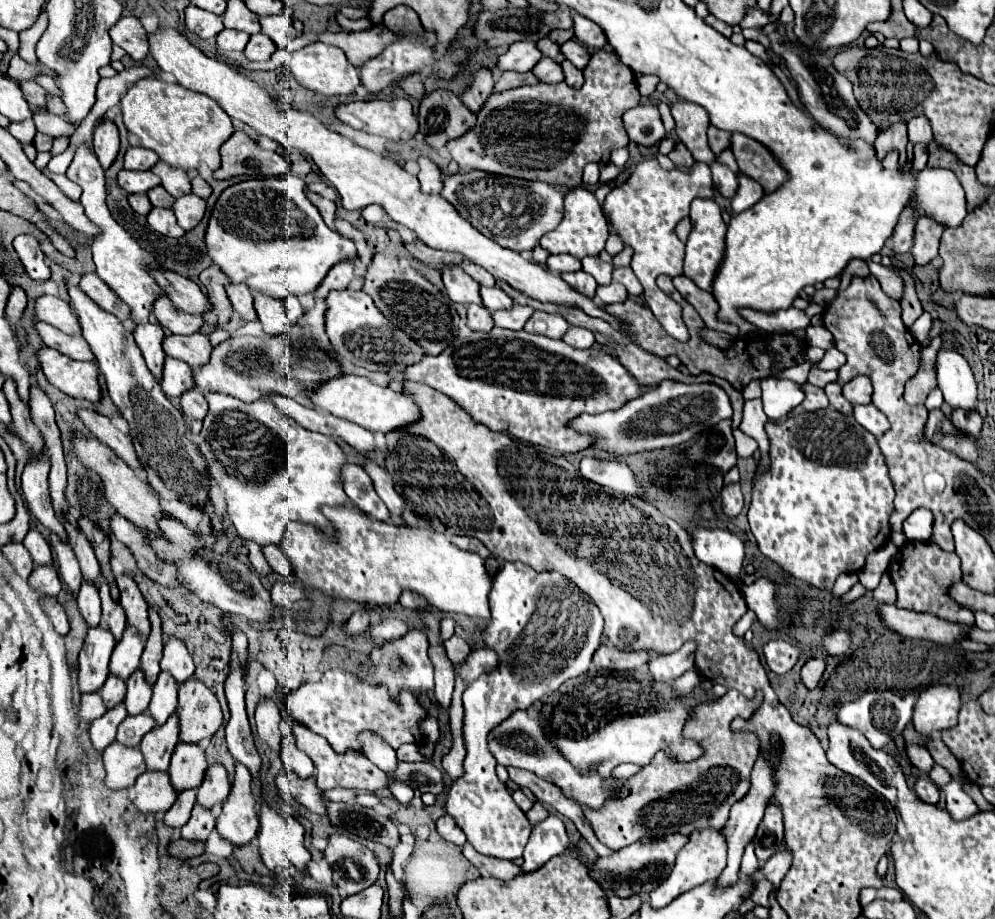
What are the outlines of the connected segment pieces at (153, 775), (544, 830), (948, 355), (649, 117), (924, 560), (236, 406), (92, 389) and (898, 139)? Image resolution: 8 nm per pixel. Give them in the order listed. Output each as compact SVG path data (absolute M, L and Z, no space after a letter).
M144 772L142 776L138 776L134 790L134 804L140 808L140 812L166 812L178 796L168 772Z
M546 818L544 822L538 822L532 828L522 855L522 870L534 872L544 866L550 858L564 854L570 848L574 848L574 844L568 840L564 822L560 818Z
M940 348L936 354L936 378L938 388L944 392L944 400L962 410L972 410L978 406L976 382L968 362L956 350Z
M638 104L636 108L630 108L624 114L624 126L630 140L642 146L652 146L666 134L656 104Z
M932 540L906 542L896 552L896 556L892 558L888 574L890 574L890 578L896 586L896 592L898 592L896 606L906 608L906 610L914 610L914 612L930 612L930 614L936 614L936 616L940 616L944 620L950 620L950 622L964 622L968 626L975 625L974 612L960 606L948 594L950 586L962 580L960 558L956 554L944 552Z
M206 394L206 398L210 410L208 410L208 418L204 418L204 428L200 432L200 452L204 454L208 472L224 492L228 504L228 518L236 526L240 538L252 540L260 546L266 544L282 546L288 524L302 522L324 532L330 542L336 542L336 530L332 522L324 518L320 506L348 504L348 496L342 486L342 466L348 460L340 444L336 444L328 436L304 430L292 418L280 414L280 410L268 400L246 404L226 394Z
M42 348L38 352L40 366L60 392L70 398L82 398L88 402L100 402L102 392L98 384L98 366L94 362L72 360L54 348Z
M896 122L896 124L882 128L874 142L878 158L882 158L888 150L900 150L900 158L902 158L902 156L906 156L906 144L908 144L908 136L906 136L904 122Z

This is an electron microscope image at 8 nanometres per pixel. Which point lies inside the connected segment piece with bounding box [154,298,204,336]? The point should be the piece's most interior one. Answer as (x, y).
(169, 316)

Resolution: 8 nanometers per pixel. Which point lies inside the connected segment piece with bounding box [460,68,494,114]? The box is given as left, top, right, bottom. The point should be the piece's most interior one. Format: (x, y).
(475, 97)

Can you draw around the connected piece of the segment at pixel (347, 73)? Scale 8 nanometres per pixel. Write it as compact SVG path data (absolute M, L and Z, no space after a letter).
M322 42L308 44L306 48L294 52L288 66L294 72L296 82L300 82L302 86L306 86L306 88L310 88L314 92L326 94L326 96L348 96L360 84L358 70L356 70L356 66L352 66L348 62L346 54L340 48L328 46L328 44L322 44Z

